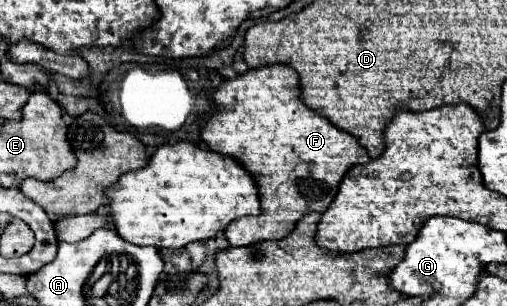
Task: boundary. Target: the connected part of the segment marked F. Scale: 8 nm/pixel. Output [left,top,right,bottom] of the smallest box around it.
[200,64,370,246]

